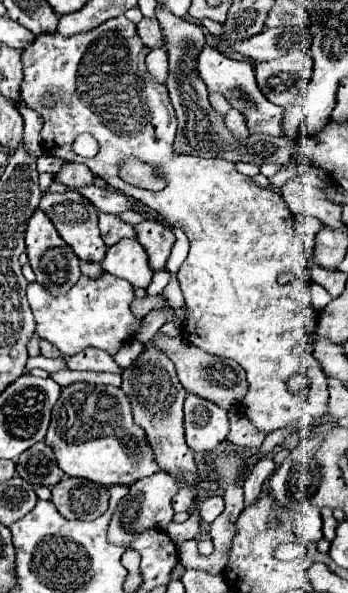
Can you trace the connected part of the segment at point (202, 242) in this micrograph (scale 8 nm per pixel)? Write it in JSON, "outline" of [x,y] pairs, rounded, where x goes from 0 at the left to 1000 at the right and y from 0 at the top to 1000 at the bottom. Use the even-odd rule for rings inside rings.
{"outline":[[[356,27],[322,30],[270,51],[230,54],[195,64],[172,61],[167,54],[115,57],[98,67],[98,74],[86,74],[63,88],[69,135],[57,145],[57,165],[80,182],[121,192],[126,212],[115,229],[132,260],[149,260],[155,266],[172,266],[184,273],[247,277],[276,297],[299,300],[322,317],[351,320],[362,331],[414,341],[420,347],[448,354],[489,381],[511,381],[534,391],[546,408],[546,425],[511,455],[511,476],[540,516],[540,546],[529,550],[534,556],[523,556],[523,567],[546,580],[603,597],[678,607],[707,624],[713,664],[695,675],[701,681],[695,688],[741,725],[782,728],[828,715],[862,715],[862,725],[845,728],[810,749],[816,755],[839,759],[862,745],[862,739],[891,732],[902,715],[937,712],[925,702],[943,681],[943,634],[902,607],[897,590],[868,590],[868,587],[897,587],[891,563],[908,556],[908,523],[897,519],[885,496],[885,479],[891,479],[885,445],[868,445],[839,418],[851,398],[845,364],[839,358],[828,358],[828,347],[816,344],[816,334],[805,327],[793,327],[776,317],[736,314],[701,293],[678,290],[667,273],[638,266],[586,270],[575,263],[500,256],[500,229],[511,202],[477,145],[448,142],[448,135],[420,121],[414,98],[425,88],[431,84],[402,71],[391,40],[379,40]],[[126,155],[144,155],[161,169],[161,179],[144,185],[121,182],[109,172],[109,165]],[[236,223],[259,223],[287,243],[287,253],[264,270],[218,263],[218,256],[207,253],[218,229],[230,229]],[[368,266],[397,266],[420,277],[437,277],[448,283],[448,293],[477,307],[477,317],[460,324],[431,324],[356,307],[339,297],[339,290],[345,277],[356,277]],[[816,455],[851,462],[851,472],[822,482],[805,482],[799,465]],[[845,627],[885,631],[897,644],[891,661],[839,664],[822,658],[822,641]]]}

